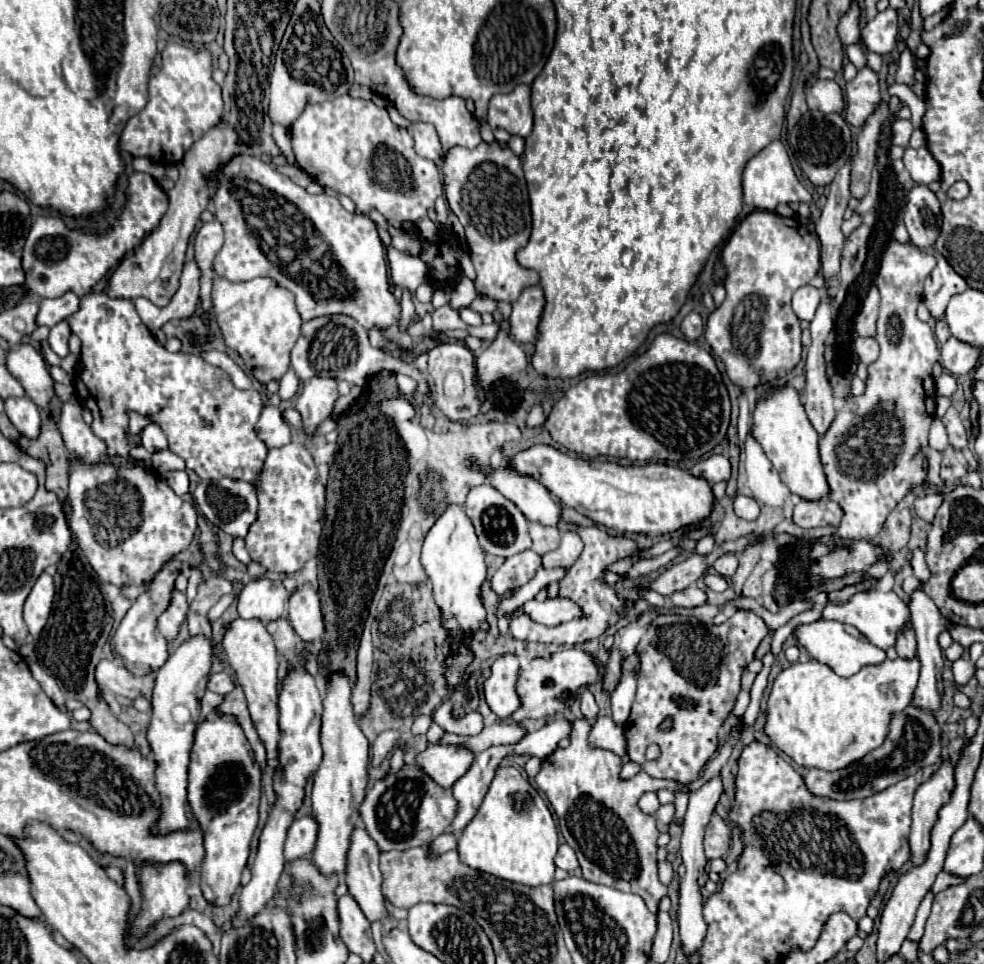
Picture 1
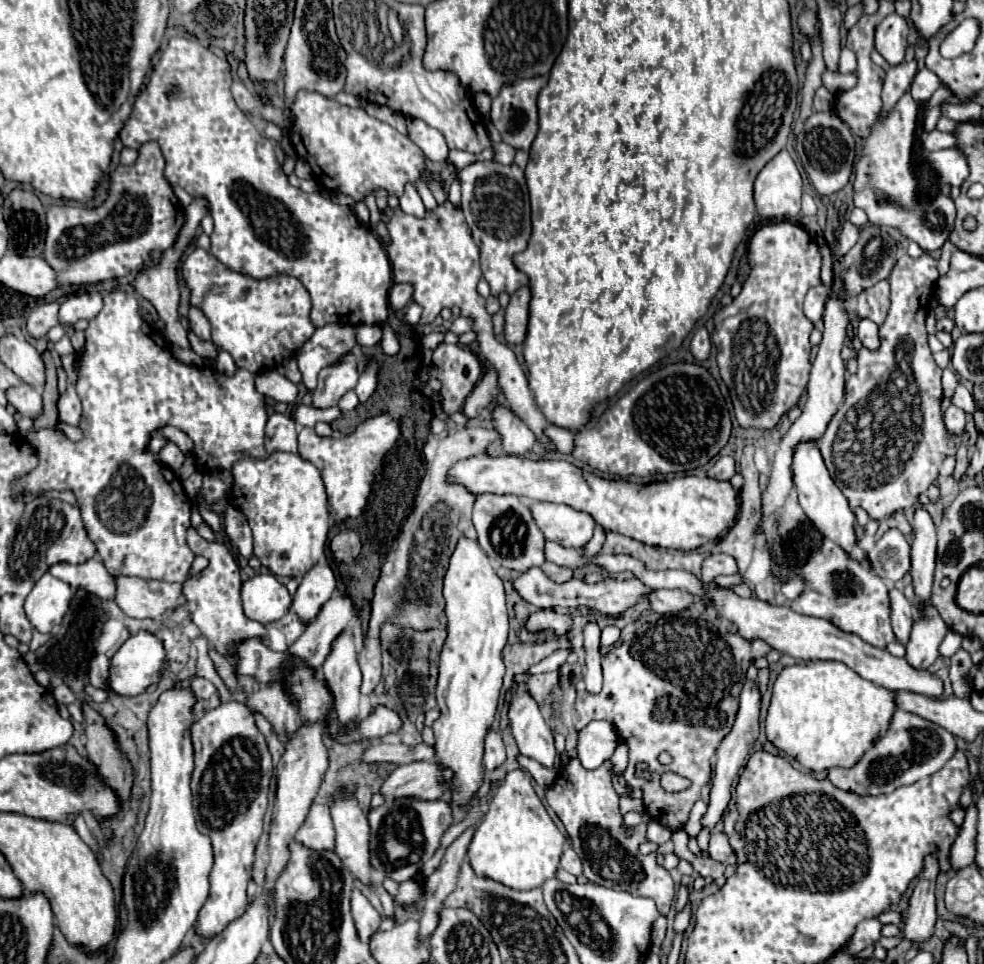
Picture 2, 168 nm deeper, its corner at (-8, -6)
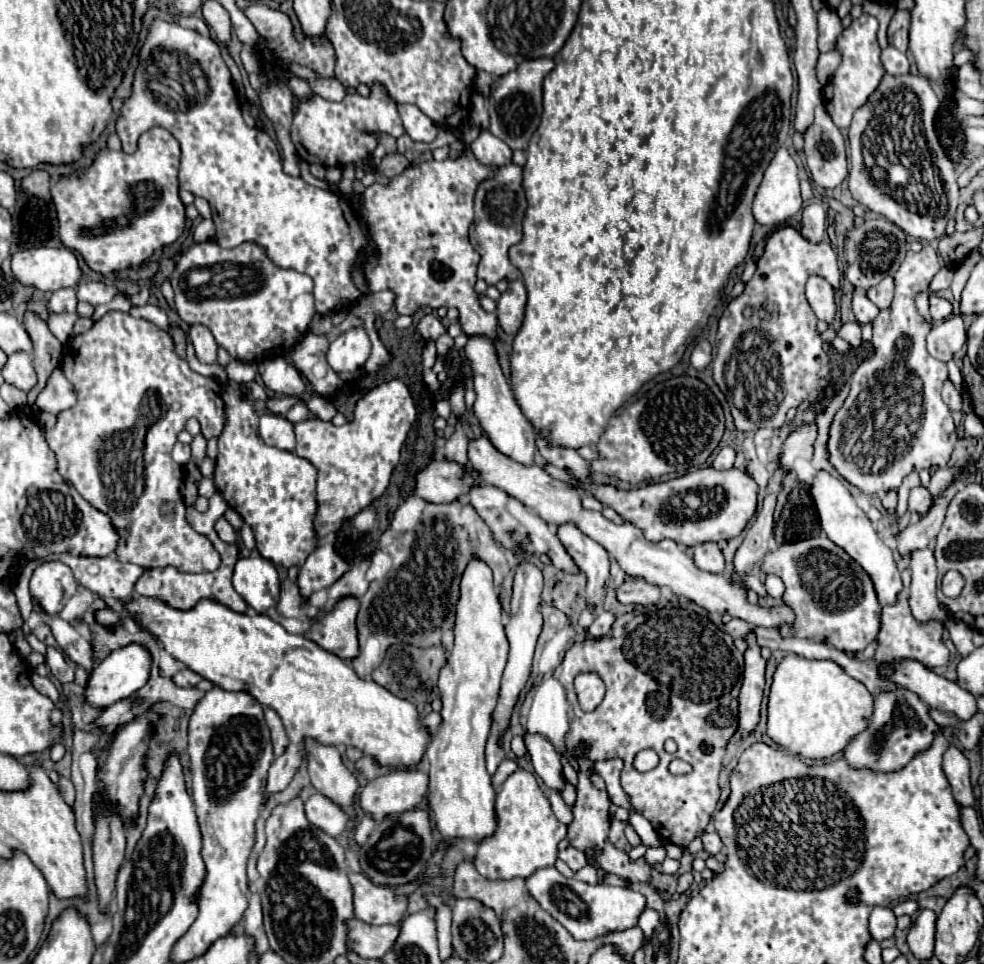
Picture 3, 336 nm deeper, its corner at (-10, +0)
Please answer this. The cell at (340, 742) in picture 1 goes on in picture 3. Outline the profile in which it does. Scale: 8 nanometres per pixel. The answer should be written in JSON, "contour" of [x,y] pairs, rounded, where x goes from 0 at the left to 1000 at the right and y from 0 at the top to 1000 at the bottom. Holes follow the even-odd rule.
{"contour":[[[355,618],[347,620],[338,633],[316,645],[310,660],[318,666],[322,666],[332,676],[342,678],[345,683],[357,685],[363,680],[363,654],[361,654],[361,641],[365,633],[365,622]]]}

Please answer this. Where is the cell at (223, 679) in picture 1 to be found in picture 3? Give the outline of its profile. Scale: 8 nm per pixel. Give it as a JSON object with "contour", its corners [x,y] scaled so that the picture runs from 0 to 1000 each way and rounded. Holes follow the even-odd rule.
{"contour":[[[186,693],[186,695],[182,695],[174,705],[176,705],[180,712],[194,714],[194,712],[198,712],[198,710],[204,705],[204,701],[202,701],[202,699],[198,699],[198,697],[196,697],[196,695],[192,695],[192,693]]]}

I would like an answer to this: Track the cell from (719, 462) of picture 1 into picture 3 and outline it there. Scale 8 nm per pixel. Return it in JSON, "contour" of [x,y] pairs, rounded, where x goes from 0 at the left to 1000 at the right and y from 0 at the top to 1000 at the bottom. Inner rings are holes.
{"contour":[[[733,465],[727,471],[723,483],[729,488],[739,488],[739,485],[745,485],[745,479],[747,479],[747,467],[745,465]]]}

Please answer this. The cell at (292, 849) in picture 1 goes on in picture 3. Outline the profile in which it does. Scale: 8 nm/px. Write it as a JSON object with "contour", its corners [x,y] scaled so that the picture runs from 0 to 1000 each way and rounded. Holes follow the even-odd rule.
{"contour":[[[320,822],[312,832],[310,832],[310,842],[316,855],[332,863],[334,867],[342,869],[345,865],[351,863],[353,857],[353,844],[342,836],[336,828],[330,828],[328,824]]]}

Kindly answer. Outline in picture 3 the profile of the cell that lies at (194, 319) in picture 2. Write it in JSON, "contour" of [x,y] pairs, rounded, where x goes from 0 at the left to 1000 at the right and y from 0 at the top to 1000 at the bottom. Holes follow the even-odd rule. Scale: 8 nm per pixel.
{"contour":[[[196,338],[192,344],[192,353],[198,361],[198,367],[204,376],[208,378],[218,378],[221,376],[221,355],[216,351],[216,346],[212,346],[212,342],[208,338]]]}

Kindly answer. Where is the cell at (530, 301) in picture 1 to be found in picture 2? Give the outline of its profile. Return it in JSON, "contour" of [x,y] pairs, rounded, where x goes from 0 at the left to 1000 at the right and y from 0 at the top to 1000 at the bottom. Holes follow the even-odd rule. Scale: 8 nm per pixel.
{"contour":[[[532,297],[519,307],[517,317],[513,320],[513,353],[517,357],[532,357],[532,353],[536,351],[538,311],[538,297]]]}

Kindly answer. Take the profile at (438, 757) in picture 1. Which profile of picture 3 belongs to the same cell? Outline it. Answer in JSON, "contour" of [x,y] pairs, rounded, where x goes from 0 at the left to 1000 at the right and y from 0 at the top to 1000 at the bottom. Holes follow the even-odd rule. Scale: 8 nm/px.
{"contour":[[[397,799],[377,809],[365,824],[365,836],[381,853],[395,844],[420,840],[434,824],[436,805],[428,799]]]}

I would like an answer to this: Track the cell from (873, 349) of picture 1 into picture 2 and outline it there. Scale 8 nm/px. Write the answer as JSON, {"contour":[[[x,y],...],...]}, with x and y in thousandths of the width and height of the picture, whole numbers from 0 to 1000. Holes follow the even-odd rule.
{"contour":[[[875,332],[871,338],[871,351],[881,363],[893,361],[893,338],[885,332]]]}

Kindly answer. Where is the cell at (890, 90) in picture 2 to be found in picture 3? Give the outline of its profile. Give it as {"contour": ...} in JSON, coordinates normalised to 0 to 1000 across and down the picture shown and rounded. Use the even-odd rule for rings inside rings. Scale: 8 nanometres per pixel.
{"contour":[[[901,48],[895,54],[895,64],[899,68],[901,77],[922,77],[924,75],[924,62],[920,56],[916,56],[912,50]]]}

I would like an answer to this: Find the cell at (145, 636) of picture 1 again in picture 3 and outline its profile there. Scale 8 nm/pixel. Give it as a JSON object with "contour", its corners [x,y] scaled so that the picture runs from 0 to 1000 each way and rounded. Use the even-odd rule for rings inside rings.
{"contour":[[[131,668],[127,672],[117,674],[107,685],[97,689],[95,697],[90,699],[90,707],[88,707],[86,716],[84,716],[86,730],[105,737],[105,734],[117,730],[117,728],[121,728],[125,724],[131,724],[143,712],[147,712],[147,707],[151,705],[151,695],[153,695],[153,680],[143,668]]]}

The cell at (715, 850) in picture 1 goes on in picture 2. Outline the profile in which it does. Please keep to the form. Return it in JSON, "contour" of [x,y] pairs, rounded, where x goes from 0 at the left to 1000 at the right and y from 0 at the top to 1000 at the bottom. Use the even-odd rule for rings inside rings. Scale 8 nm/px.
{"contour":[[[729,863],[723,867],[723,873],[721,873],[721,888],[729,894],[737,894],[741,888],[745,886],[745,880],[741,876],[741,869],[739,865],[735,863]]]}

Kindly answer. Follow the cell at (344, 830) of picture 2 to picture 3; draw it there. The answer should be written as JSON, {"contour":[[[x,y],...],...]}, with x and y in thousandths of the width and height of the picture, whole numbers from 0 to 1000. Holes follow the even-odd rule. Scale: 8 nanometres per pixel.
{"contour":[[[314,766],[314,770],[310,770],[310,782],[312,782],[314,807],[320,820],[342,832],[351,842],[359,846],[363,805],[351,797],[345,776],[330,774]]]}

